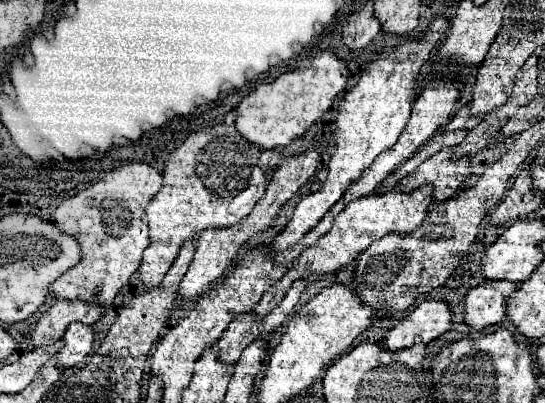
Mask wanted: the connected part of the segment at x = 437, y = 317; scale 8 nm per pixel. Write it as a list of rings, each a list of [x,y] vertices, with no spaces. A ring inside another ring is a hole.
[[[423,301],[387,333],[385,347],[389,351],[399,351],[405,347],[413,347],[417,339],[429,343],[437,339],[443,331],[449,331],[453,327],[451,319],[451,307],[445,301]]]

